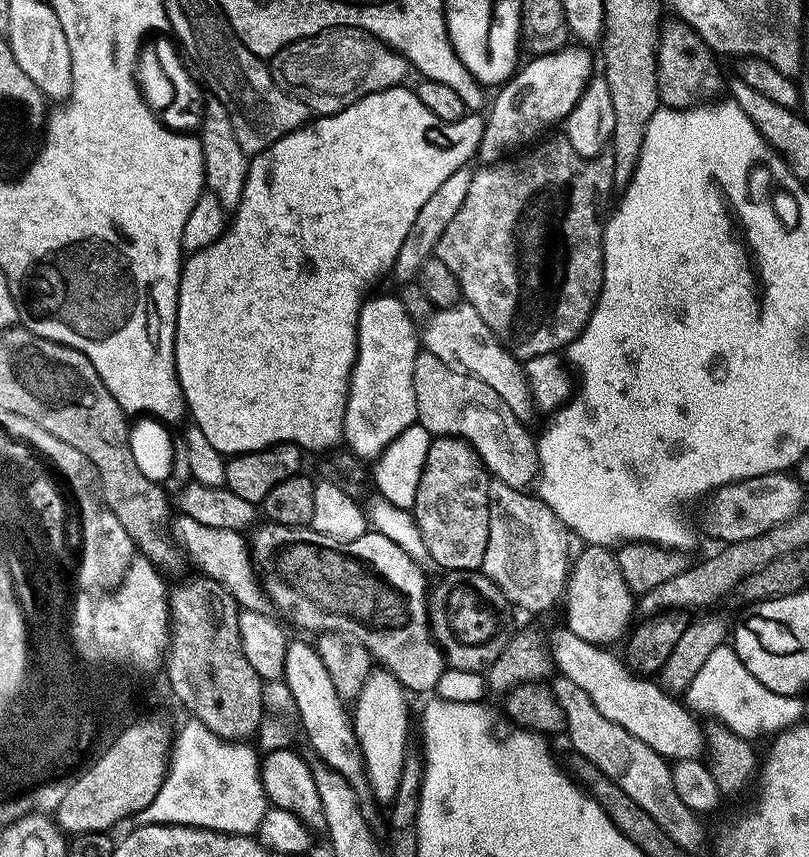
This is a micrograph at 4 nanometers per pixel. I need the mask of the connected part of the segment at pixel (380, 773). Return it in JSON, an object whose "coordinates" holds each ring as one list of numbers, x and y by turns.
{"coordinates":[[374,670,366,678,366,686,362,686,358,699,351,709,352,729,356,731,356,741,360,747,360,758,364,762,364,774,367,787,380,800,391,802,396,799,398,782,404,773,404,757,409,755,408,748,408,699,409,693,387,670]]}

